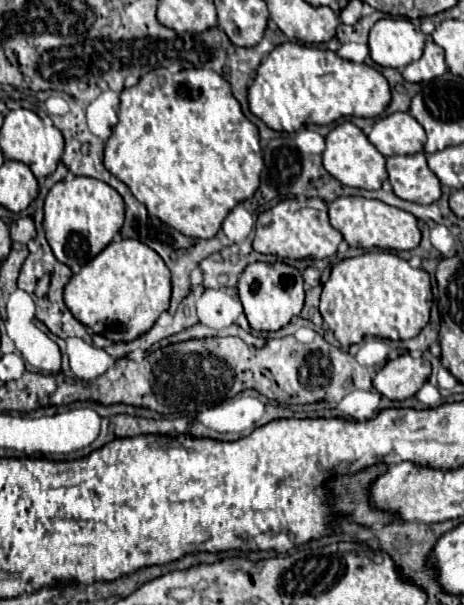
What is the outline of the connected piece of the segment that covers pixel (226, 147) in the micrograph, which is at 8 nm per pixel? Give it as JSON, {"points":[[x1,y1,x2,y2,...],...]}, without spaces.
{"points":[[156,68,156,70,148,72,146,76,142,76,136,86,124,88,120,92,118,124,112,130,112,136,106,140,104,166,108,168,110,174,114,174,118,180,122,180,130,188,134,198,148,208,150,216,160,218,162,222,166,222,168,226,176,228,178,232,182,232,186,236,192,236,192,238,212,238,218,232,222,220,228,216,228,212,236,204,248,200,256,192,256,188,260,184,260,172,264,168,264,160,262,160,262,152,260,152,260,144,258,144,258,128,242,114,240,104,236,102,236,98,230,92,230,84,222,76,218,76,216,72,204,70,204,68,190,68,190,70,178,70,178,72,170,72,166,68]]}

